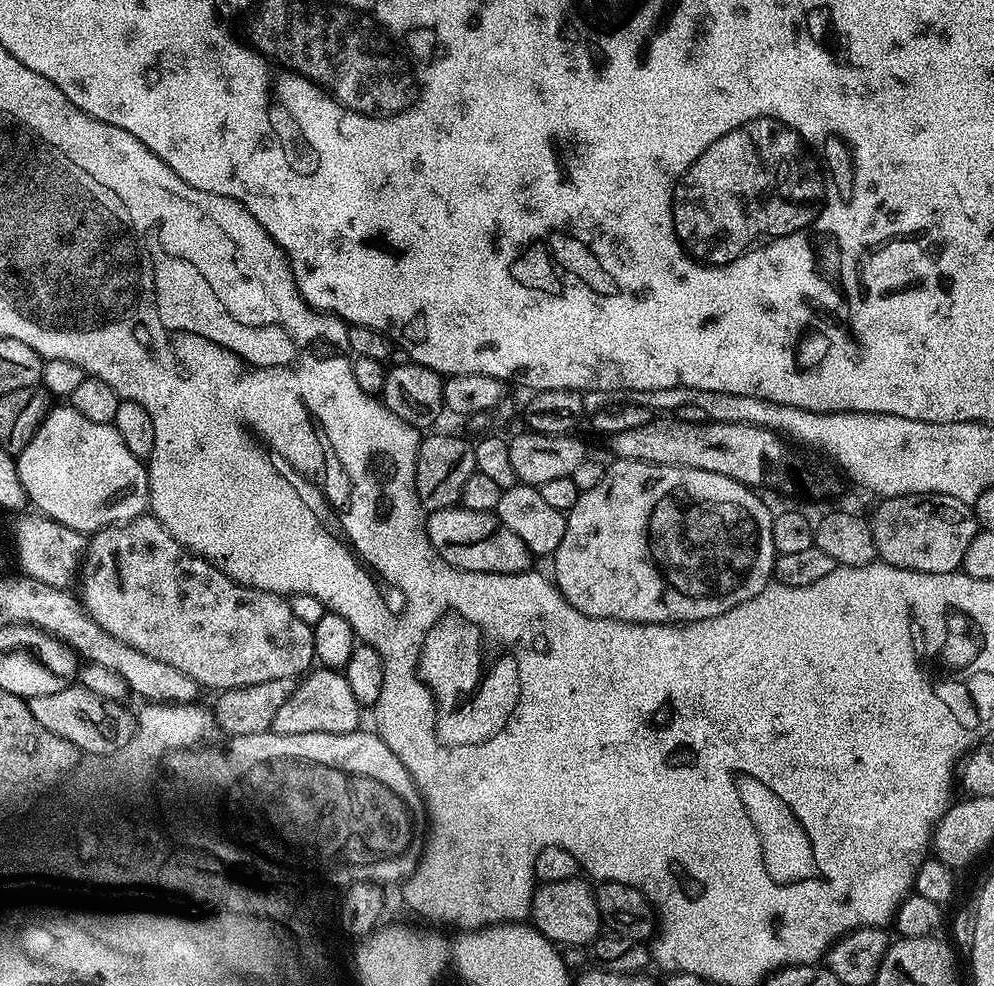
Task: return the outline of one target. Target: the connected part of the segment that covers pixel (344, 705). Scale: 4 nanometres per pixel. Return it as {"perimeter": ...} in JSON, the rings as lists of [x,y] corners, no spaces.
{"perimeter":[[[313,667],[299,681],[300,685],[293,687],[285,698],[285,701],[278,706],[278,710],[272,715],[271,731],[282,734],[306,734],[307,732],[354,732],[361,727],[360,712],[362,706],[350,694],[350,688],[344,678],[343,671],[335,668]]]}

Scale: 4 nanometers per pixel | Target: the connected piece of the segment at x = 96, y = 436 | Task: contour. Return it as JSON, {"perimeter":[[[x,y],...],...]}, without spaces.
{"perimeter":[[[53,406],[38,426],[34,438],[15,457],[18,478],[28,495],[28,504],[37,513],[56,520],[76,531],[99,529],[119,522],[130,522],[135,516],[145,515],[148,508],[146,493],[146,464],[122,442],[122,434],[110,424],[90,422],[70,406]]]}

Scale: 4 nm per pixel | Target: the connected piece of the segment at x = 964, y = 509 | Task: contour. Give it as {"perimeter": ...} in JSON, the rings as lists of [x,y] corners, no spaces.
{"perimeter":[[[946,494],[890,496],[879,503],[870,523],[876,555],[883,563],[926,574],[954,572],[963,565],[966,546],[978,531],[973,505]]]}

